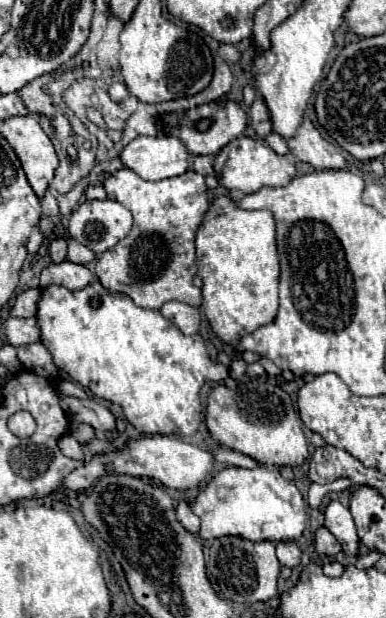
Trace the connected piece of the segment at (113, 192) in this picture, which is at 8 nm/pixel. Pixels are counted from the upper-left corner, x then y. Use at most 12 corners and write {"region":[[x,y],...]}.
{"region":[[122,168],[108,198],[132,212],[96,262],[110,292],[200,308],[194,234],[204,176],[146,182]]}

